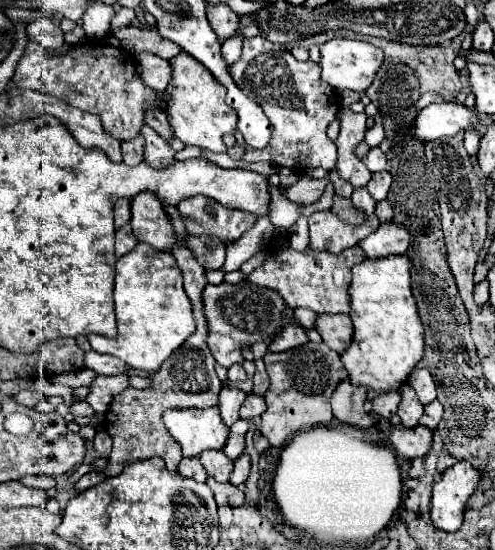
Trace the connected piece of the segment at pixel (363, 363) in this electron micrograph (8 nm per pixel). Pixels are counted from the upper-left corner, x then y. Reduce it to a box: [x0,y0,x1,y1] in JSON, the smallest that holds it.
[341,255,425,391]

